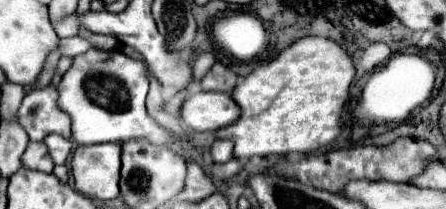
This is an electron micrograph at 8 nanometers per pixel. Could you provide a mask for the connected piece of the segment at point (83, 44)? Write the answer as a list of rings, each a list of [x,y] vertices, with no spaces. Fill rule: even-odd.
[[[76,35],[76,37],[70,37],[70,39],[60,39],[60,45],[58,45],[58,47],[62,49],[62,55],[76,57],[76,55],[80,55],[80,53],[90,51],[92,43],[90,43],[88,39],[84,39],[84,37]]]

